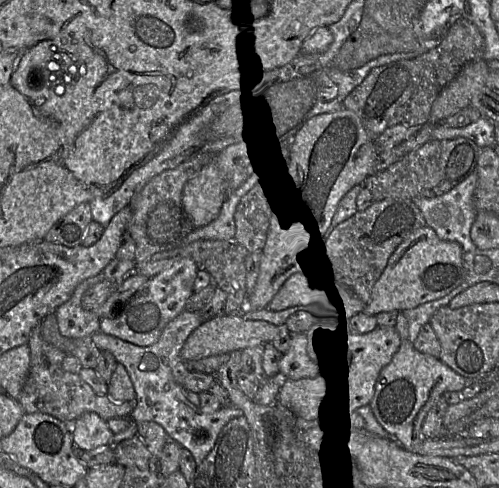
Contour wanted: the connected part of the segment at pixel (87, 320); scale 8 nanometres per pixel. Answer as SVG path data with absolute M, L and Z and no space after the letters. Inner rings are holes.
M97 274L80 283L68 302L55 311L60 333L72 339L90 338L94 333L100 332L100 319L96 310L85 310L82 305L84 292L94 284L104 280L104 274Z

